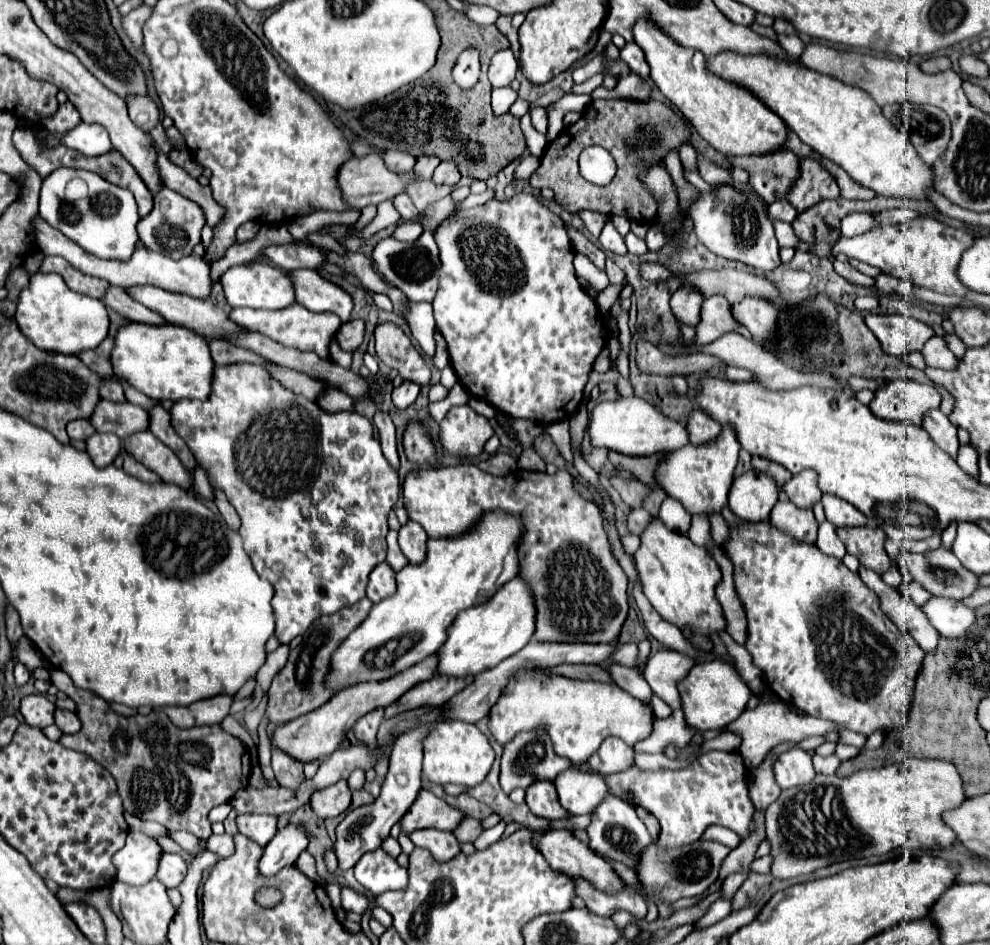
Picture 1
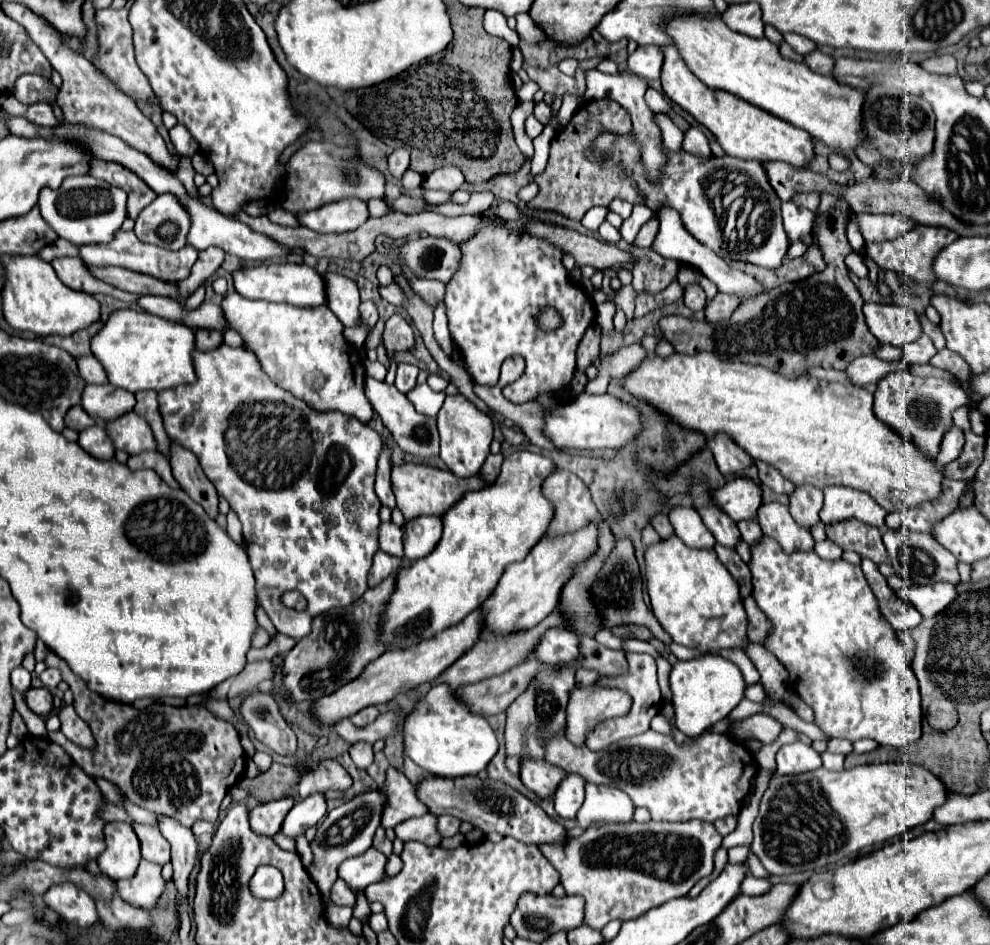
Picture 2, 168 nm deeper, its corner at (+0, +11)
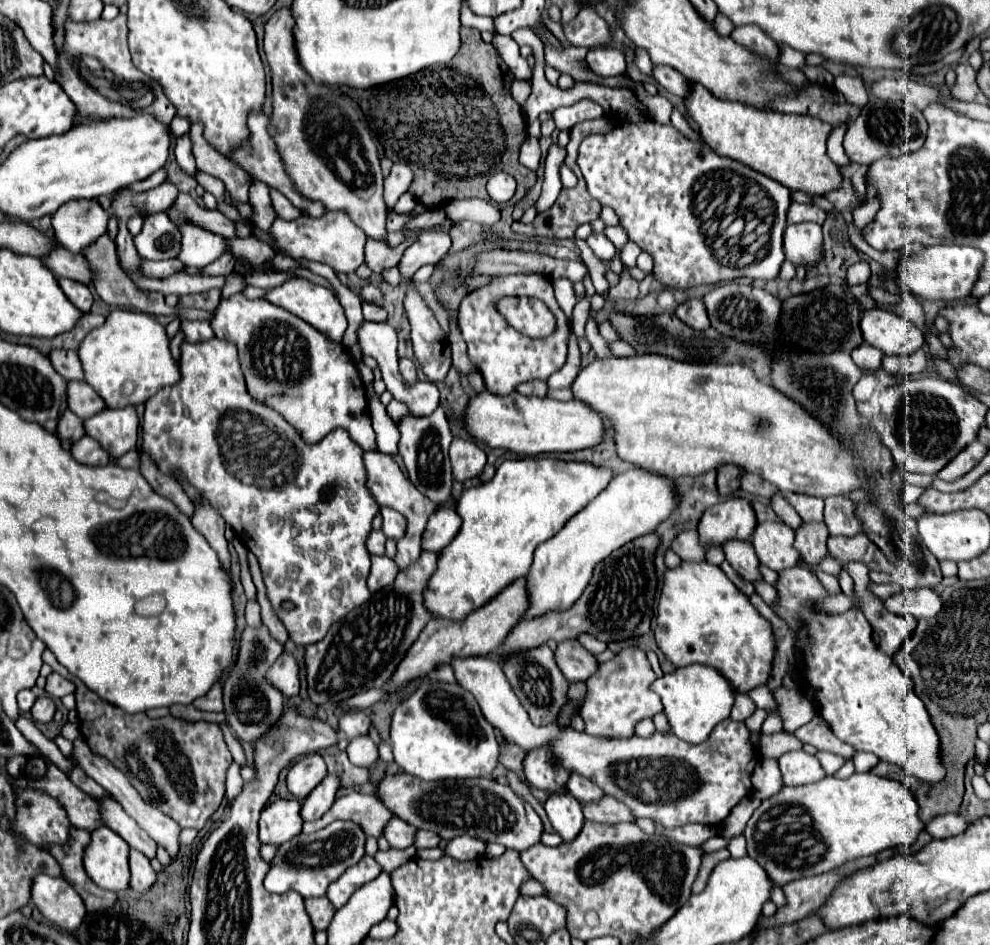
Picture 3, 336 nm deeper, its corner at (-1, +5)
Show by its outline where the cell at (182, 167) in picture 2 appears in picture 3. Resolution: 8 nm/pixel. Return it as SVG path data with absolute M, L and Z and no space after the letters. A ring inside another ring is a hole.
M189 133L183 134L181 138L177 138L175 156L177 156L179 168L181 168L187 176L195 176L197 168L195 168L195 158L192 152L192 143L189 138Z

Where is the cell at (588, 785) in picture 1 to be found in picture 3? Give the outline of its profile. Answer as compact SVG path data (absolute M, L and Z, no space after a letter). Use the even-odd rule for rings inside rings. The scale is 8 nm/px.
M567 790L551 794L549 800L545 802L545 810L553 828L565 842L573 840L585 822L581 802Z

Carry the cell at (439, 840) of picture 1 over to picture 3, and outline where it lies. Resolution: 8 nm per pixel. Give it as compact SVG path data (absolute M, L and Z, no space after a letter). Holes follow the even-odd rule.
M395 816L389 820L389 828L385 828L383 836L389 840L391 848L409 848L415 844L415 834L417 834L415 826Z

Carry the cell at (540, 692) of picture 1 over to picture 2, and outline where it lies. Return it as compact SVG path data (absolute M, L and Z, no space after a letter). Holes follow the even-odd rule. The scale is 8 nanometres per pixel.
M574 688L570 692L568 700L568 726L566 736L574 744L584 744L586 732L596 726L598 722L606 718L616 718L628 714L632 706L632 700L622 690L610 690L610 688Z

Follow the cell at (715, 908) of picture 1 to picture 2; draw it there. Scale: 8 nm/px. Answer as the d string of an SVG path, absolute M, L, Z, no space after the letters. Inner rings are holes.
M748 874L748 878L742 882L742 894L750 894L750 896L766 894L770 888L772 888L772 884L768 880L758 880L752 874Z

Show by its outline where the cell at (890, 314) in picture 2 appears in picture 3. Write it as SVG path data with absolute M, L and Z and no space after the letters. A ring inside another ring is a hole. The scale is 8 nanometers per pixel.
M881 308L863 312L861 332L865 342L879 348L883 354L909 356L925 344L923 332L915 324L897 312Z

